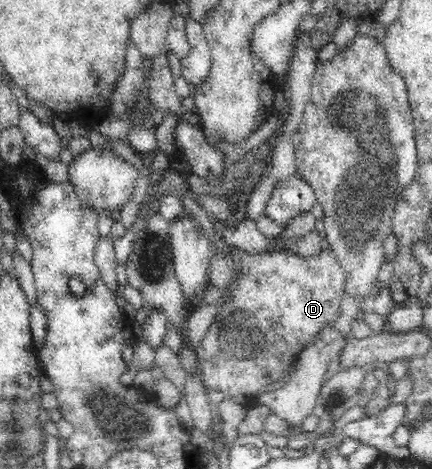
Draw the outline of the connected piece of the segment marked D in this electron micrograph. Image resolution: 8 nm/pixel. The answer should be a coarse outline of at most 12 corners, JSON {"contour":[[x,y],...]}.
{"contour":[[325,244],[223,250],[227,300],[195,351],[247,404],[321,330],[348,281]]}

